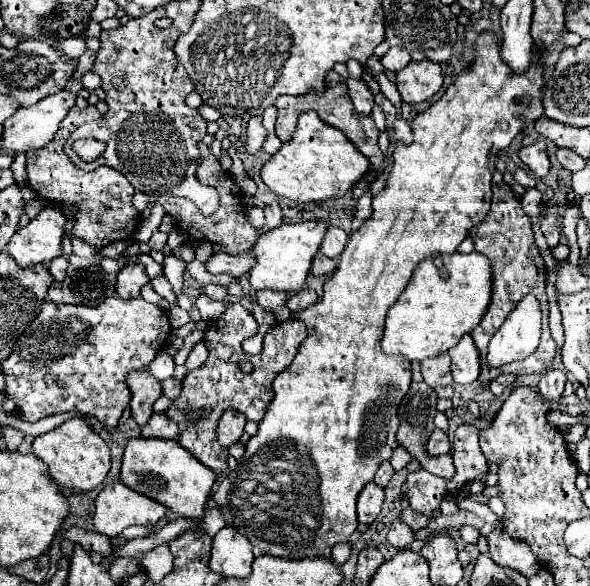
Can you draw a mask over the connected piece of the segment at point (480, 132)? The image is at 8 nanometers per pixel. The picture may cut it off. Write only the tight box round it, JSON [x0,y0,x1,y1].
[211,32,545,558]

